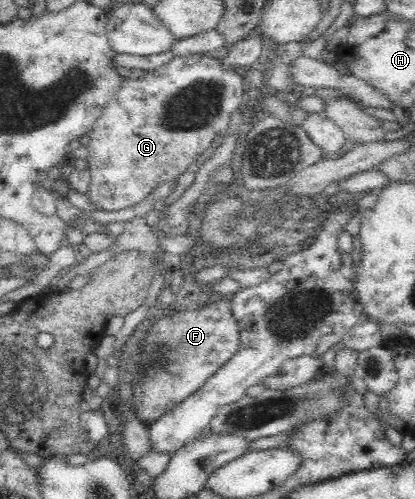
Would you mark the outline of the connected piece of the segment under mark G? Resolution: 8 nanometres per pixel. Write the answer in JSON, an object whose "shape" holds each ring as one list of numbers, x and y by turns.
{"shape":[[191,54,185,57,173,57,169,63,162,65,154,70,146,71,143,78,134,79,133,77,122,80,121,87,118,89,115,97,105,104,102,113,95,120,93,129,88,133,89,142,85,145,88,149,88,156,86,157,87,169,90,171,90,185,86,192,86,197,89,198,91,204,95,208,104,211,119,211,119,209,126,209,145,200,153,189,166,182,177,181,180,175,184,174,189,165,196,161,196,159,205,153,210,147,215,138,221,134,225,134,229,127,231,115,237,112,239,106,247,101,245,84,246,77,240,70,224,69,222,61,218,57,205,54]]}

